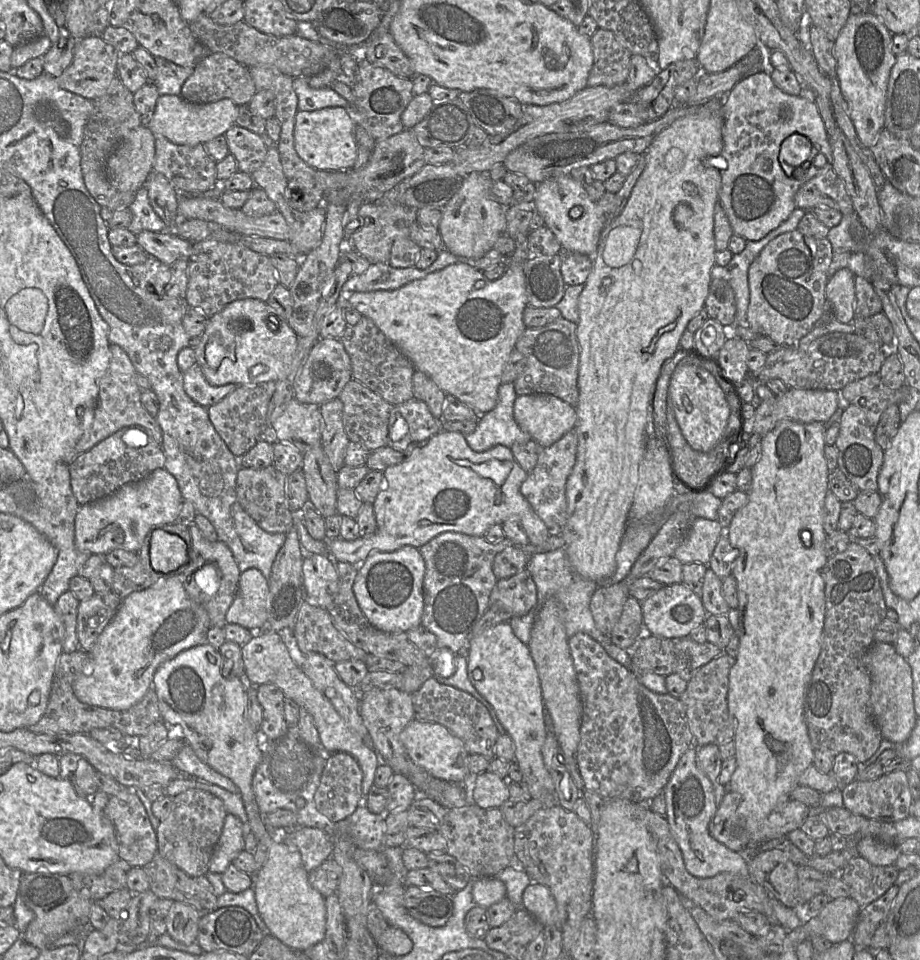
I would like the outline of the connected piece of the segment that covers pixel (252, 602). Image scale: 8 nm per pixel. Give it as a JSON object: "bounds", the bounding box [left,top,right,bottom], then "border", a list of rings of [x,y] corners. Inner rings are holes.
{"bounds":[225,568,268,630],"border":[[[256,568],[241,572],[235,598],[225,620],[249,630],[260,629],[268,618],[268,579]]]}

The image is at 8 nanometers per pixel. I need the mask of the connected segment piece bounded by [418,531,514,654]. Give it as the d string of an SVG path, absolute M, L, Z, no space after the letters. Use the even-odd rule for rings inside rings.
M446 531L418 548L425 561L424 610L421 624L436 636L438 648L448 648L455 654L462 648L473 626L490 606L490 594L498 581L493 571L494 558L510 545L514 544L507 537L498 543L490 543L484 536L470 536L464 533Z

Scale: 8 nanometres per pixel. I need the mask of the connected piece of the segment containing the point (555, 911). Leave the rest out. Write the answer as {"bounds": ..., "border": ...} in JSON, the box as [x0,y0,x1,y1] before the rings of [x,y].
{"bounds":[522,883,567,929],"border":[[[538,883],[529,884],[522,896],[522,907],[531,913],[543,926],[556,926],[561,929],[566,920],[567,912],[558,906],[550,890]]]}

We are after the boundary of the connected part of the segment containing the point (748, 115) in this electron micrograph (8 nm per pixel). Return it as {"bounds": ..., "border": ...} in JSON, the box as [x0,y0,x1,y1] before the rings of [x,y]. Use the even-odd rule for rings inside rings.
{"bounds":[716,71,832,241],"border":[[[757,71],[739,81],[721,99],[719,112],[723,118],[723,148],[720,156],[724,158],[724,164],[721,162],[720,166],[716,166],[718,170],[721,170],[719,202],[726,213],[733,234],[746,241],[758,241],[788,219],[796,208],[794,196],[804,183],[832,169],[832,149],[829,137],[813,98],[806,93],[796,96],[783,92],[776,87],[771,76],[764,71]],[[792,134],[805,135],[812,144],[808,160],[801,165],[801,171],[805,173],[797,177],[787,176],[779,164],[780,145]]]}

